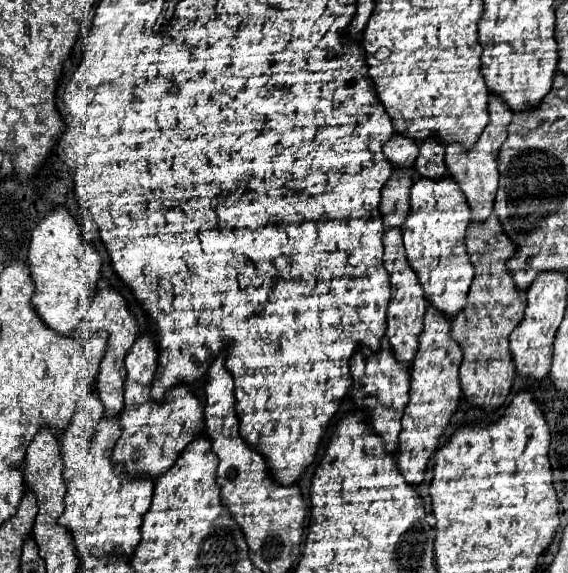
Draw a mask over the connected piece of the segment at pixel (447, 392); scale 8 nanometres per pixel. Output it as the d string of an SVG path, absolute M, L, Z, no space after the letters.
M426 309L424 315L424 331L420 335L420 347L410 371L410 401L406 405L402 417L402 433L398 447L398 471L410 485L420 485L424 481L424 473L430 457L438 449L438 441L444 435L450 417L458 409L460 401L460 381L458 369L462 363L462 353L458 343L450 337L450 321L434 309Z

